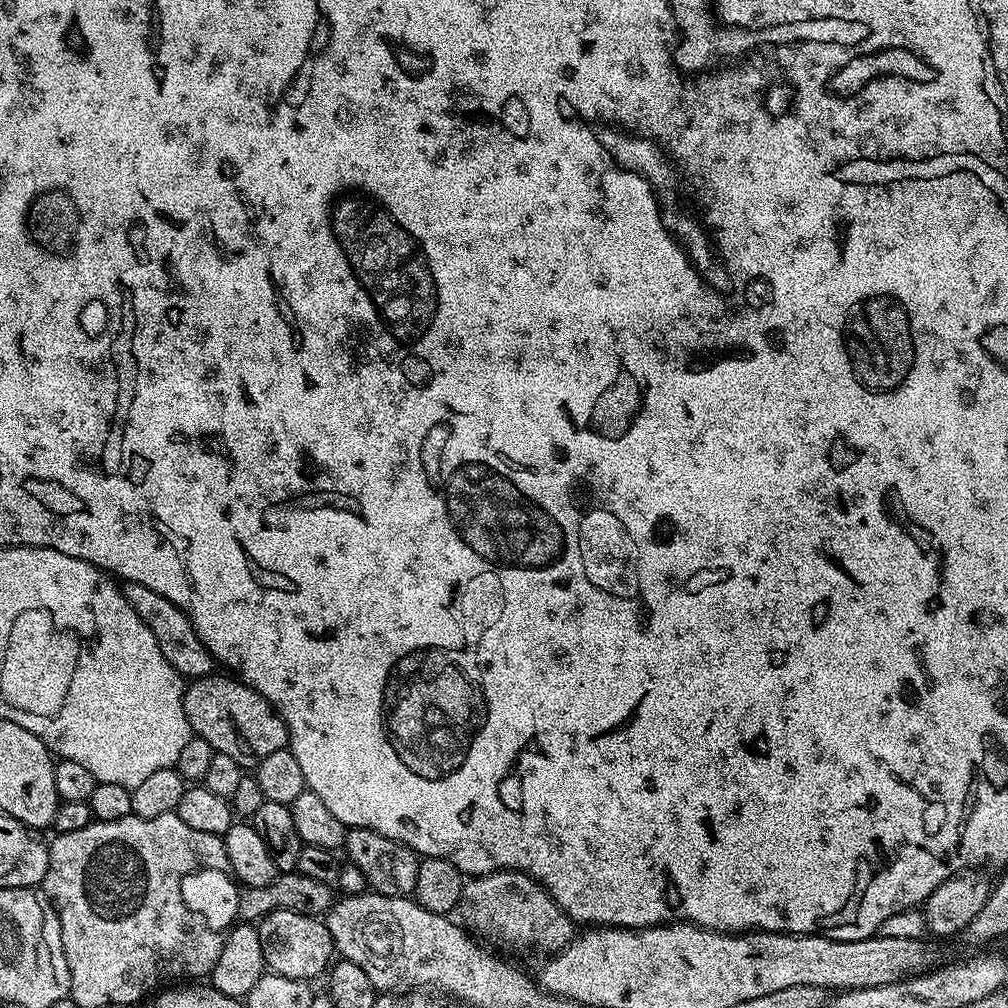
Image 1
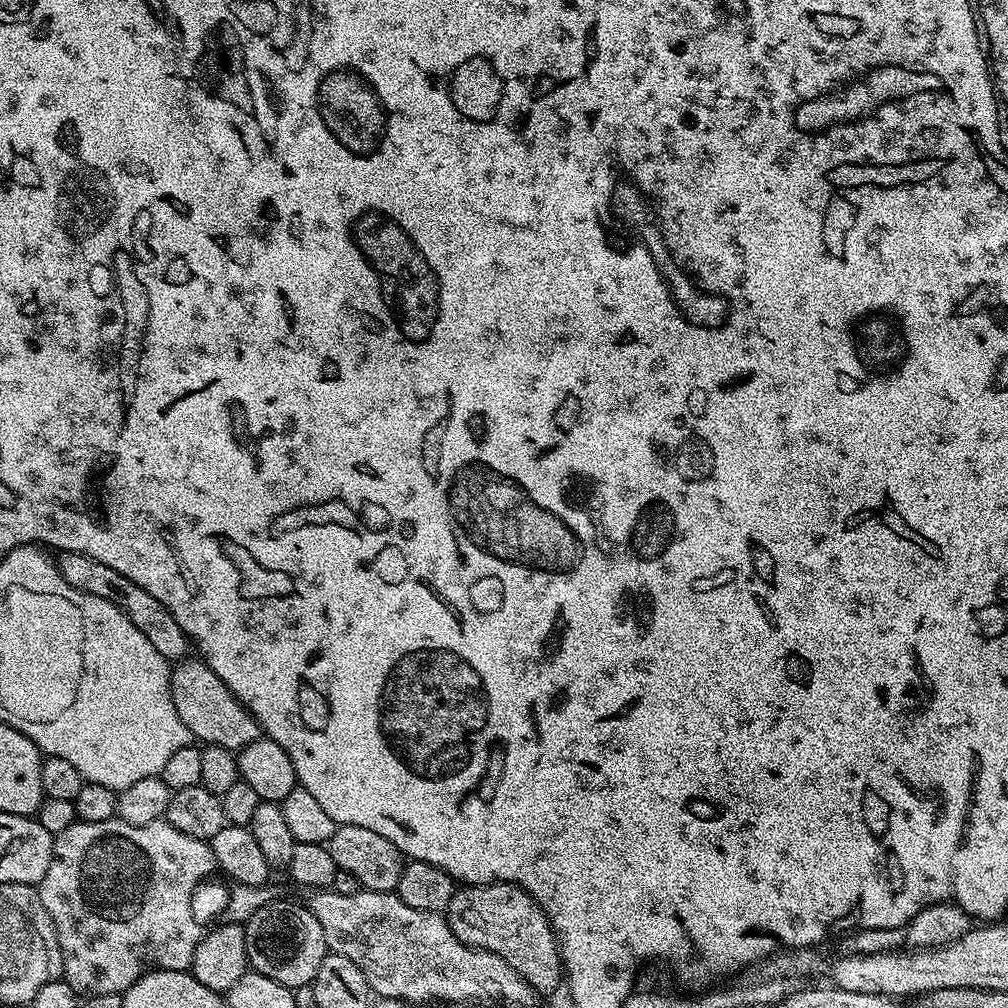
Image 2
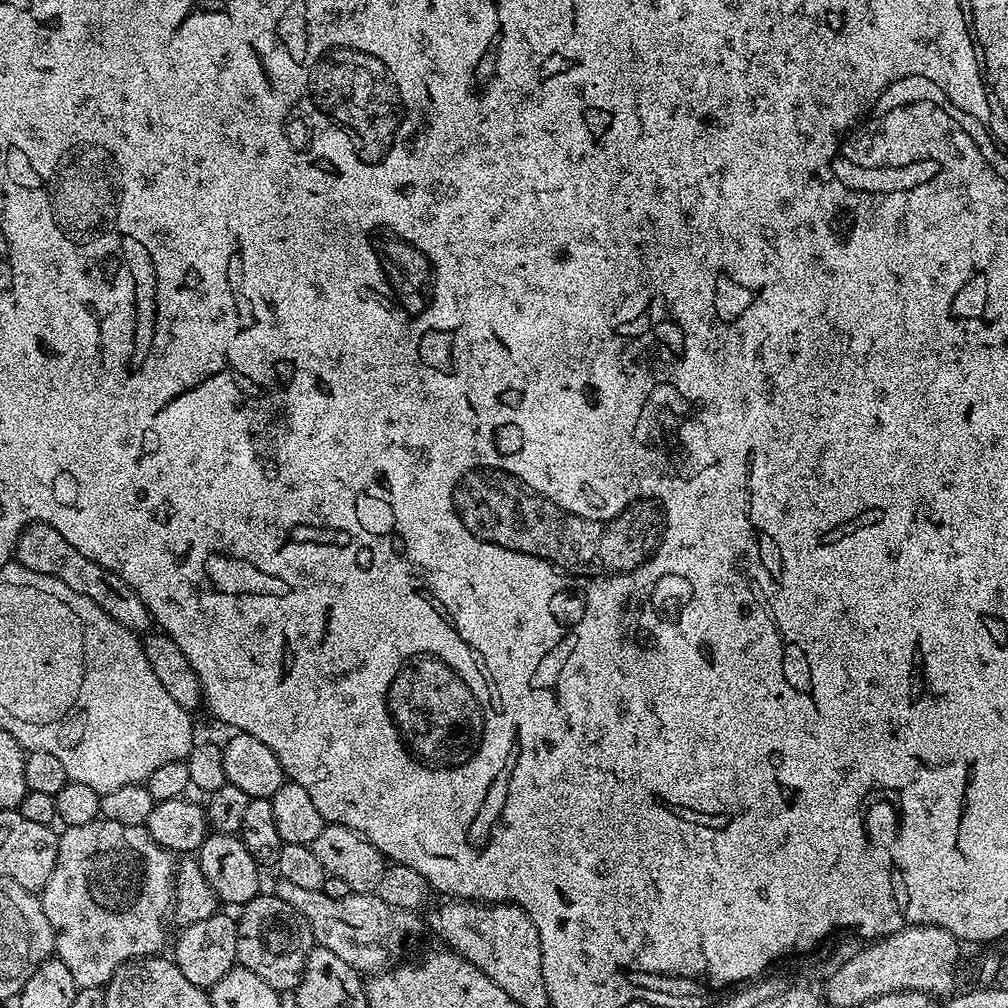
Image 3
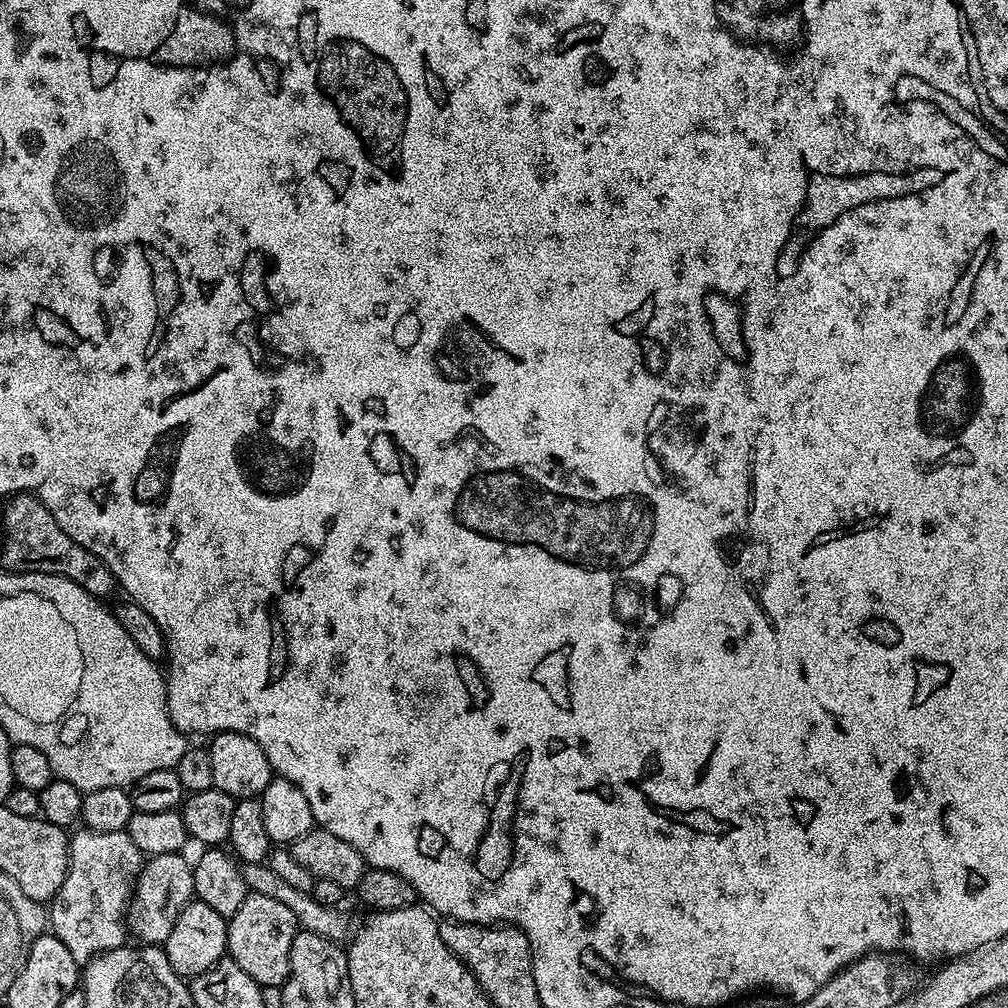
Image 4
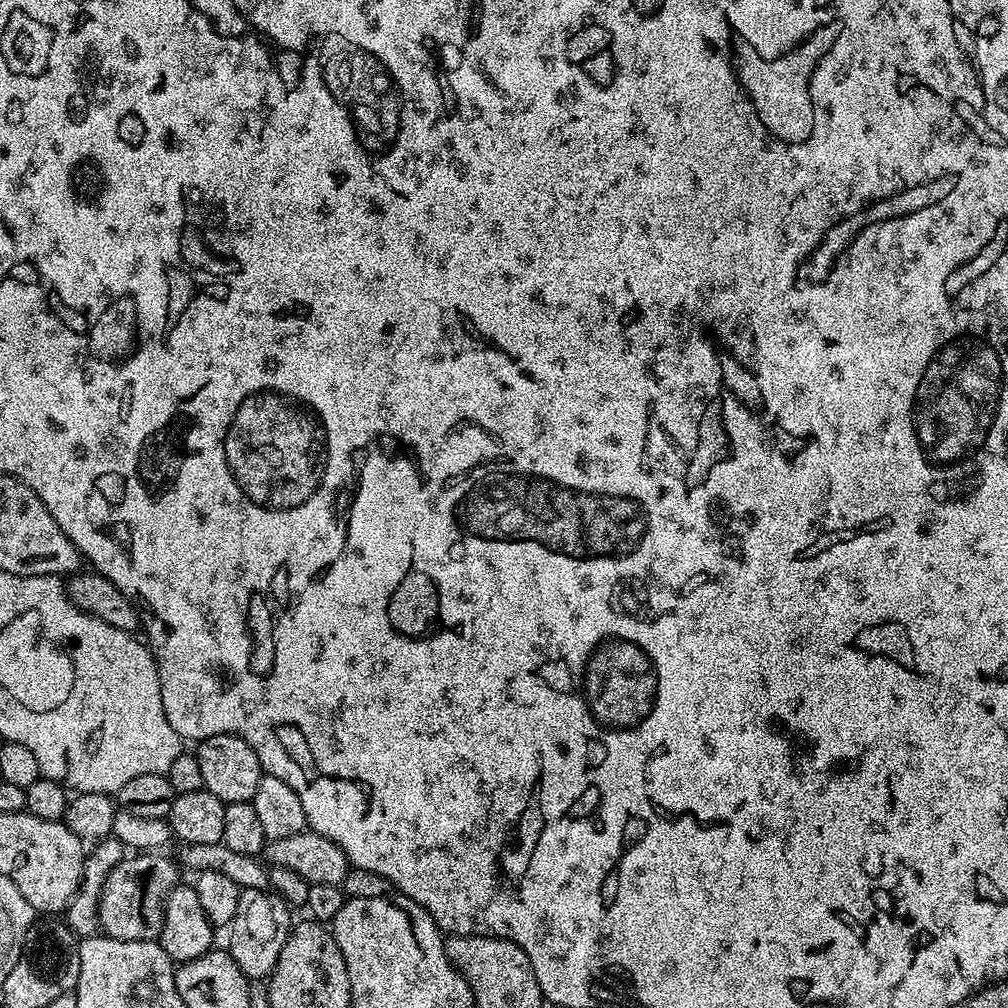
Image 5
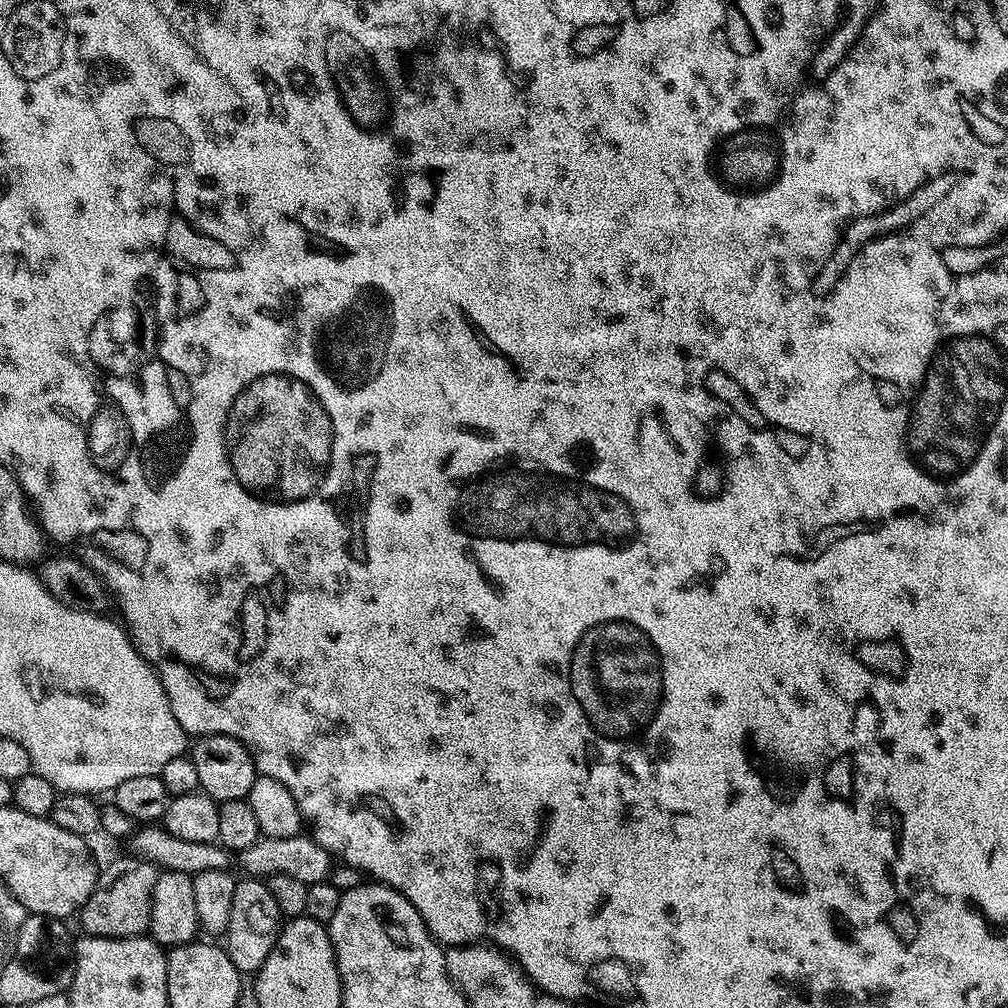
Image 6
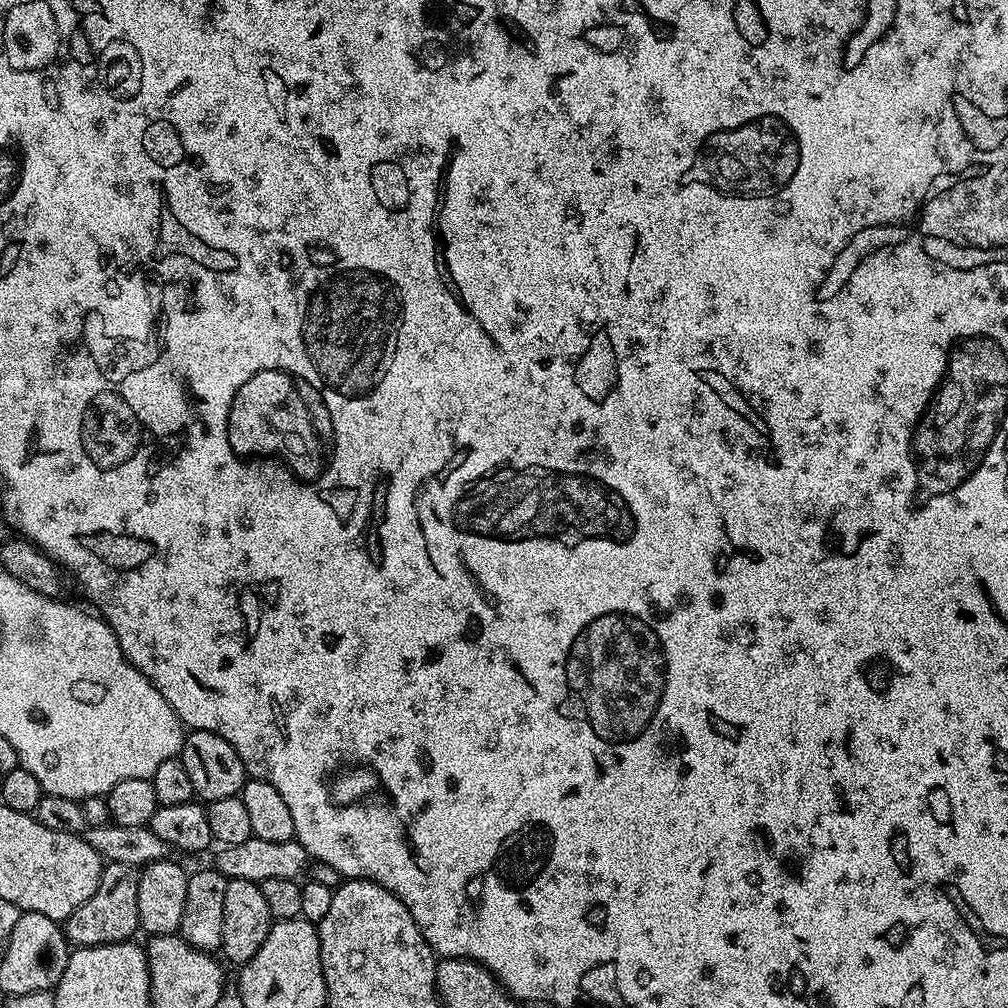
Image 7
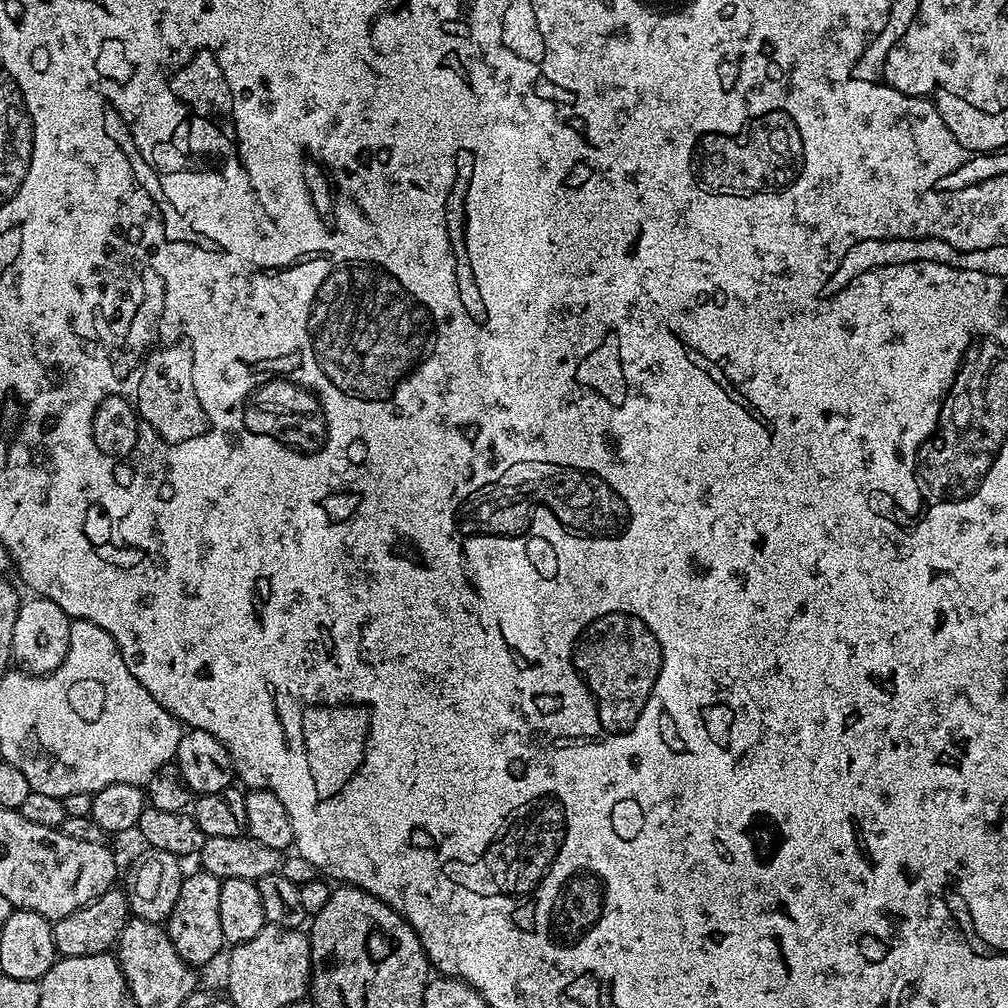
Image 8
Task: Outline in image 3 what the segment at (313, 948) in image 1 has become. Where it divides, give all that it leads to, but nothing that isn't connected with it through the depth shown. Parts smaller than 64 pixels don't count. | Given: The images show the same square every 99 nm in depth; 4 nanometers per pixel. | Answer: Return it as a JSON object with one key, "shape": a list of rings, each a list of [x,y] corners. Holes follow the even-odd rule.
{"shape":[[[275,894],[255,896],[239,912],[236,920],[236,959],[239,967],[258,974],[262,982],[270,982],[276,992],[295,992],[302,982],[306,958],[314,947],[307,922]]]}

